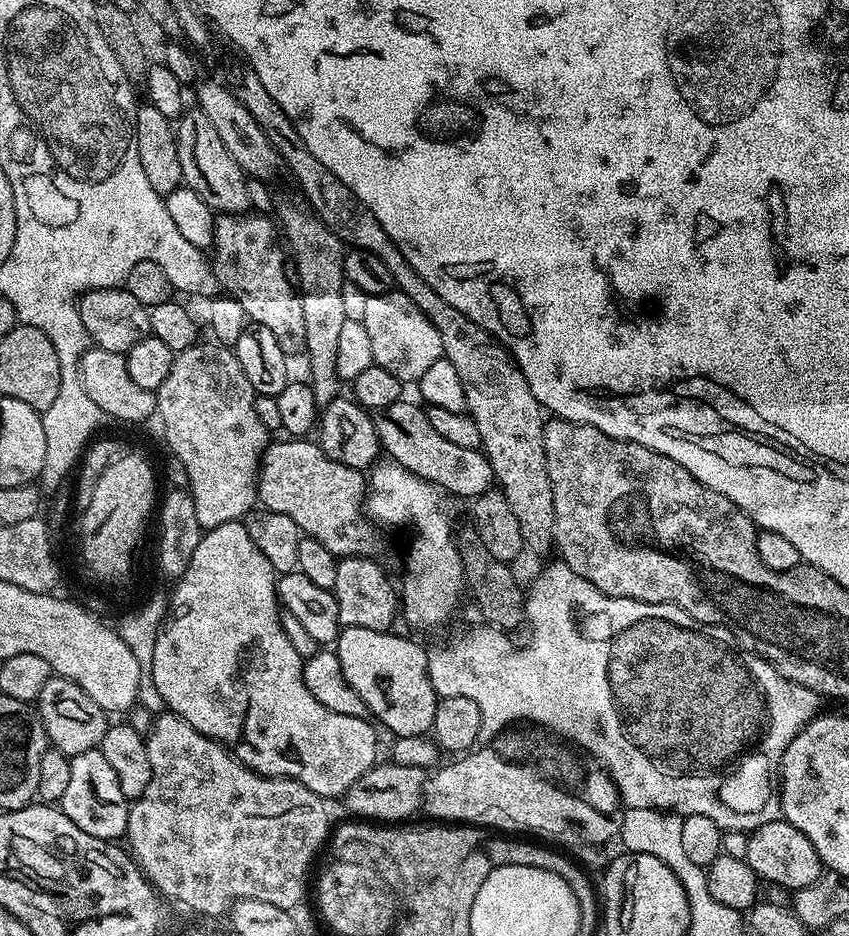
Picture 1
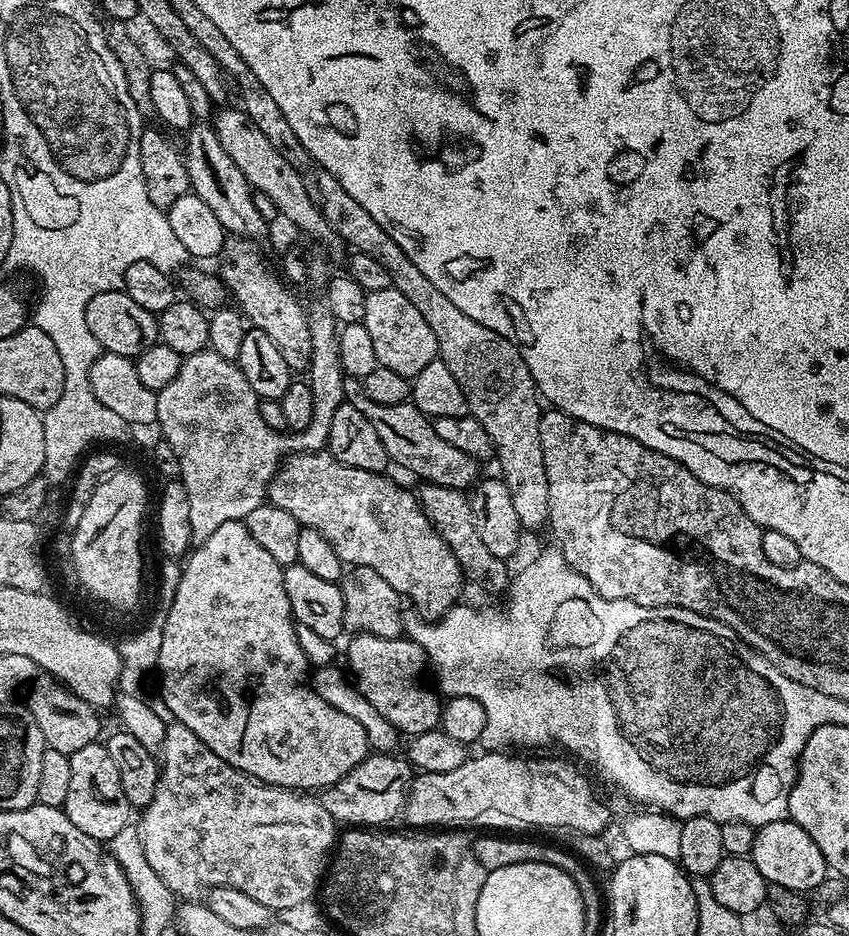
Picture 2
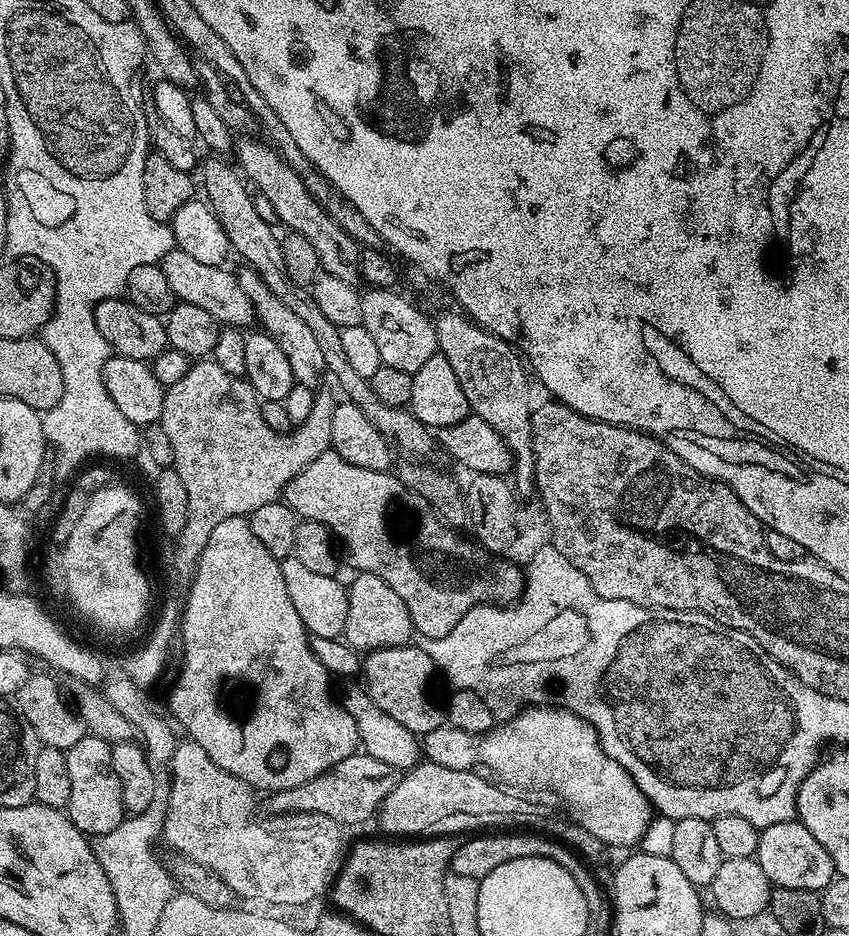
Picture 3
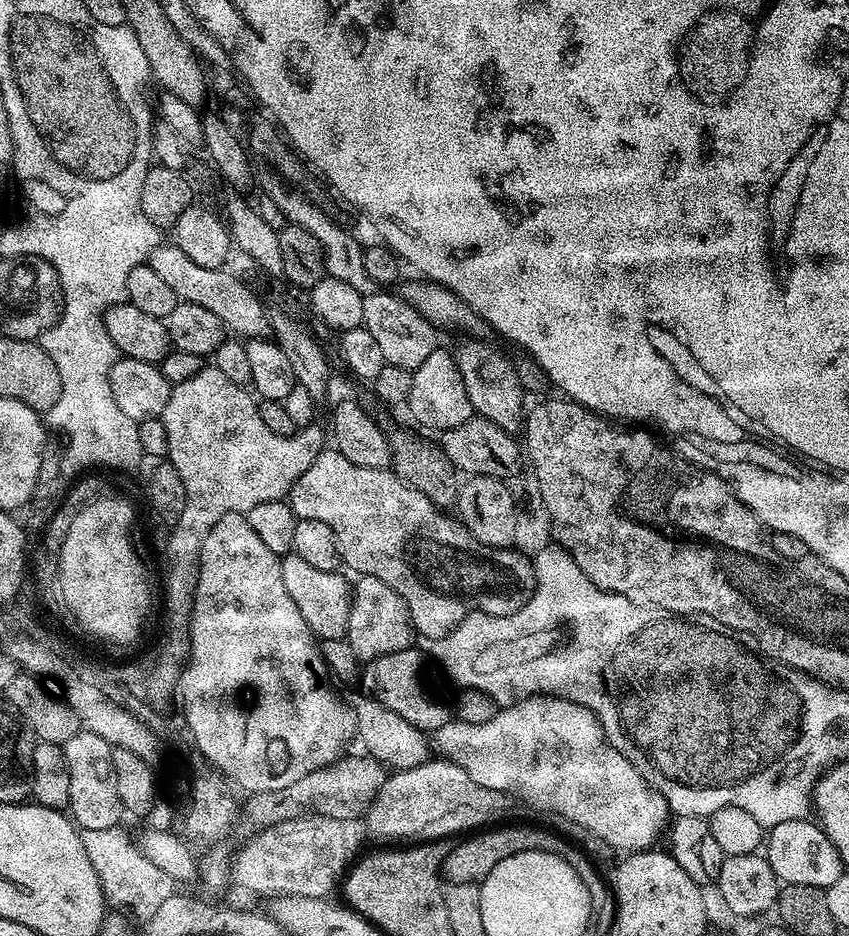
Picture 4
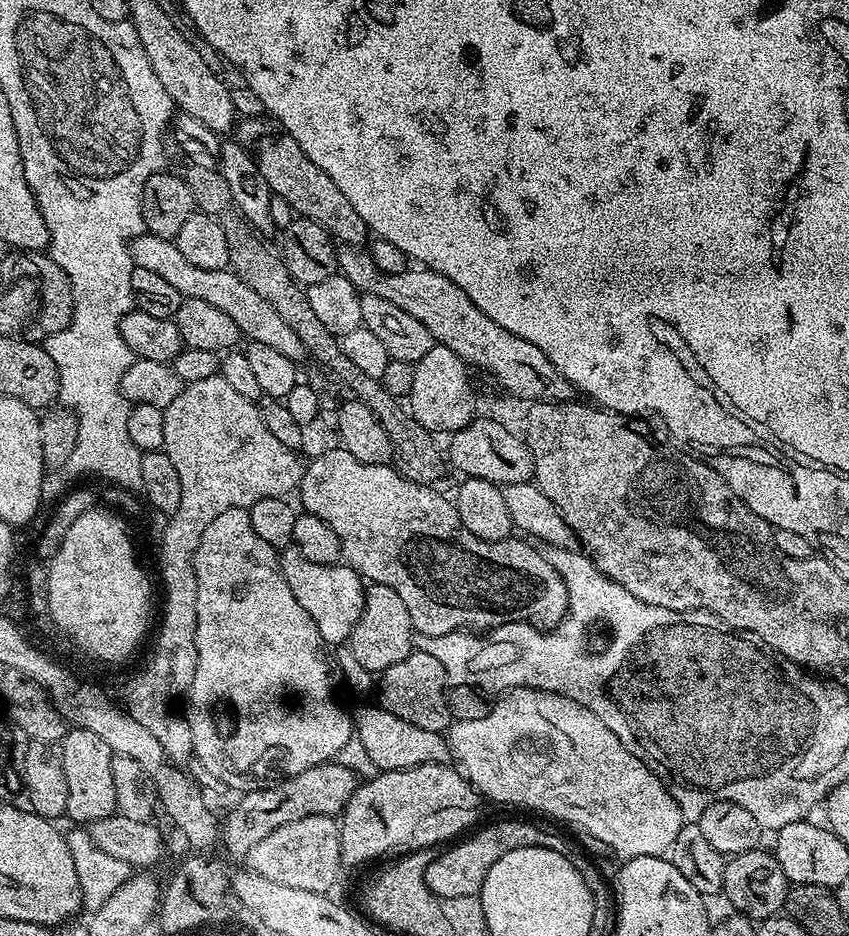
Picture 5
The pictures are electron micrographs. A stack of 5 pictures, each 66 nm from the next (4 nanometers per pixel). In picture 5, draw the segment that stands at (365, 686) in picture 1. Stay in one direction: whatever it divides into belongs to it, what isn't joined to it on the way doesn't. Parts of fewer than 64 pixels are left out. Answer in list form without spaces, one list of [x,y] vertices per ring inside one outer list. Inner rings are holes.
[[[414,650],[409,656],[402,658],[402,662],[387,668],[379,677],[379,703],[386,710],[398,714],[398,718],[406,718],[406,722],[414,722],[414,726],[422,726],[422,730],[447,733],[454,723],[448,705],[446,691],[448,683],[449,678],[444,672],[442,662],[438,662],[434,654]]]

